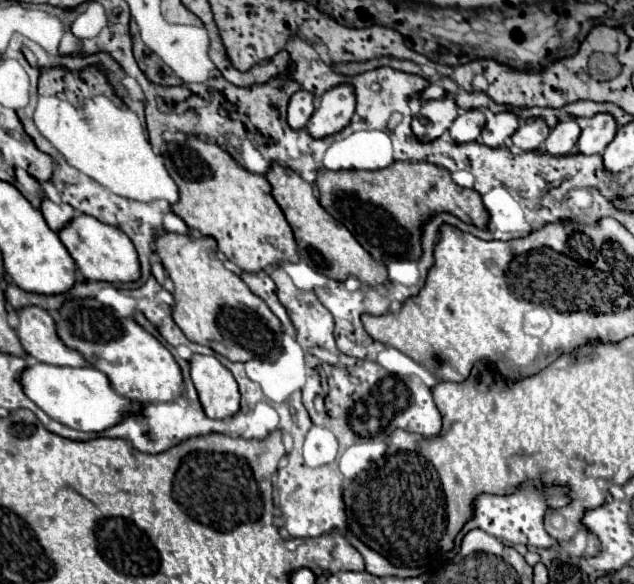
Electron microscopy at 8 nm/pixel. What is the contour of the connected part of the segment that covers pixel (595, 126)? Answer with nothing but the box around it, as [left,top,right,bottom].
[578,113,618,155]

